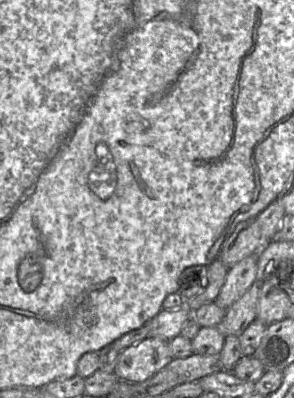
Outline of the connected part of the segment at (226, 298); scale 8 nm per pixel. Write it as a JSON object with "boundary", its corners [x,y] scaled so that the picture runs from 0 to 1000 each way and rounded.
{"boundary":[[[850,641],[776,676],[759,719],[728,759],[776,776],[871,704],[874,641]]]}

